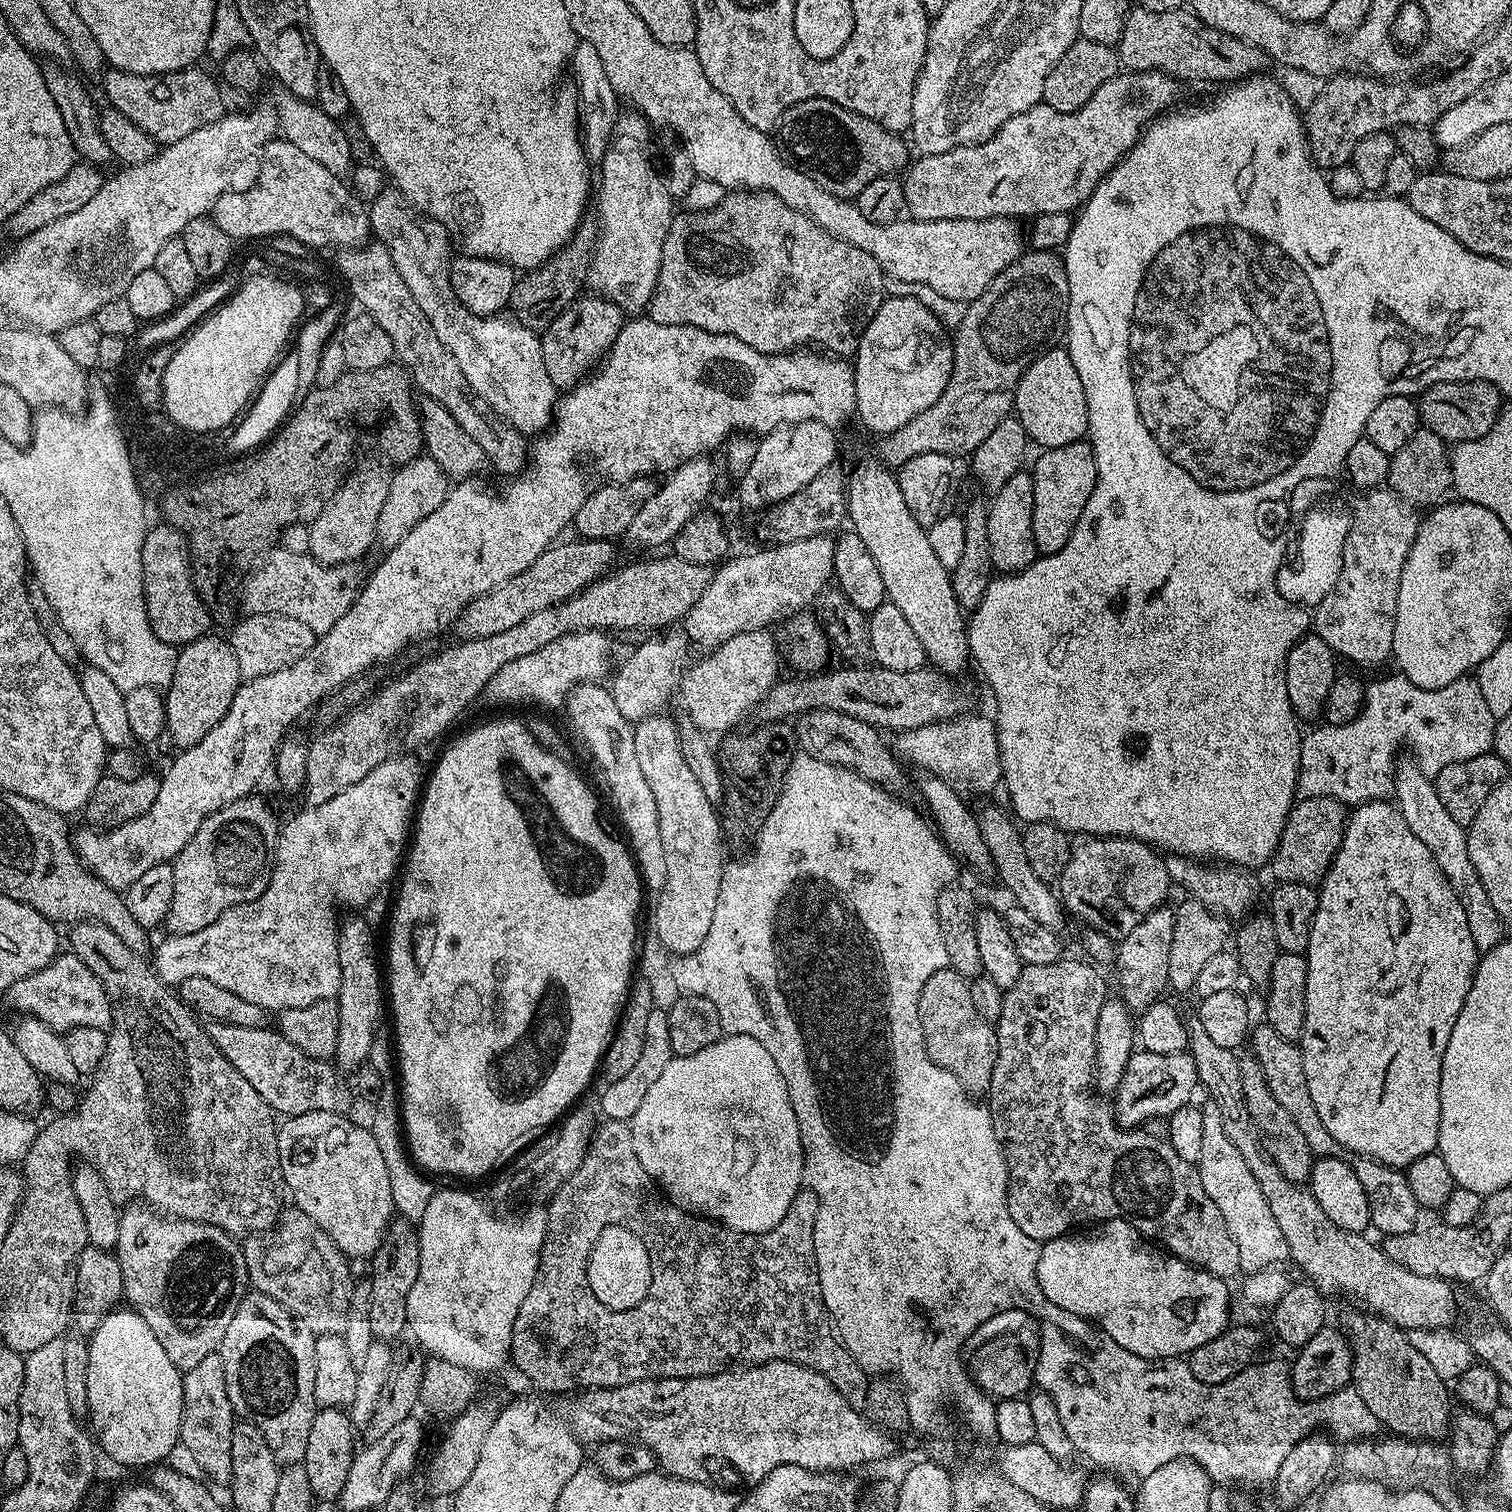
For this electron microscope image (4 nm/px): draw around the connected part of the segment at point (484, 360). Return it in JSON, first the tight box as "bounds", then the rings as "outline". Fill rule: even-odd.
{"bounds":[368,187,558,434],"outline":[[[385,187],[378,198],[370,201],[368,217],[372,223],[372,236],[390,250],[390,258],[394,258],[394,266],[398,266],[398,274],[402,274],[402,282],[414,294],[414,302],[418,302],[422,314],[426,314],[426,322],[434,326],[434,334],[442,341],[442,346],[454,354],[454,362],[466,374],[466,382],[478,394],[478,398],[486,398],[486,402],[510,426],[525,434],[540,434],[551,425],[556,410],[558,390],[550,382],[550,374],[546,374],[546,362],[542,362],[542,346],[540,336],[526,326],[522,326],[511,315],[479,316],[470,314],[462,302],[458,302],[458,294],[454,294],[454,286],[450,286],[450,266],[454,259],[454,244],[446,229],[436,220],[416,211],[408,199],[395,187]]]}

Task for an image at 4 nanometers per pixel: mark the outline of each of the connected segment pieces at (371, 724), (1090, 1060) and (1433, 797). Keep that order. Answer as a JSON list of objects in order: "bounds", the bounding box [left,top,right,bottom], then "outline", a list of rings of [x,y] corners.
[{"bounds":[303,554,713,803],"outline":[[[664,554],[653,555],[656,556],[653,560],[640,560],[625,568],[617,567],[611,574],[587,584],[568,600],[546,610],[538,610],[538,614],[530,614],[530,618],[518,622],[518,626],[510,626],[510,630],[502,630],[502,634],[466,640],[457,643],[457,648],[448,648],[437,656],[426,657],[417,668],[390,681],[377,696],[375,693],[363,704],[353,707],[343,718],[329,723],[325,727],[328,729],[321,736],[313,735],[308,745],[303,791],[303,795],[308,796],[307,803],[330,802],[334,794],[342,794],[346,786],[354,786],[354,782],[366,778],[374,766],[388,759],[388,739],[392,736],[392,728],[400,727],[407,716],[410,739],[438,739],[467,710],[468,703],[487,689],[490,678],[494,678],[506,662],[532,654],[534,650],[546,646],[546,642],[554,642],[554,638],[582,632],[585,628],[615,633],[636,632],[639,628],[664,630],[679,625],[685,614],[702,598],[702,592],[712,581],[713,569],[686,562],[675,554],[660,555]]]},{"bounds":[986,958,1241,1278],"outline":[[[1067,958],[1061,959],[1054,964],[1047,964],[1046,966],[1034,966],[1033,964],[1025,964],[1022,974],[1018,974],[1018,982],[1014,982],[1014,986],[1010,986],[1004,993],[1004,1001],[1002,1002],[1002,1014],[997,1018],[995,1023],[996,1037],[998,1038],[998,1054],[994,1062],[994,1074],[990,1074],[990,1086],[986,1093],[986,1107],[990,1118],[994,1122],[994,1134],[998,1138],[998,1142],[1004,1145],[1004,1157],[1008,1163],[1008,1209],[1010,1210],[1010,1218],[1014,1218],[1015,1224],[1020,1227],[1029,1238],[1034,1238],[1041,1242],[1046,1240],[1053,1240],[1059,1236],[1071,1233],[1077,1226],[1087,1225],[1089,1222],[1103,1222],[1106,1220],[1125,1220],[1130,1222],[1132,1228],[1140,1231],[1141,1236],[1147,1238],[1149,1241],[1155,1242],[1163,1251],[1178,1257],[1179,1260],[1185,1260],[1188,1264],[1193,1264],[1196,1268],[1206,1270],[1215,1276],[1223,1276],[1231,1278],[1235,1272],[1241,1271],[1240,1259],[1238,1258],[1238,1242],[1234,1242],[1234,1238],[1230,1234],[1230,1230],[1226,1230],[1226,1218],[1222,1218],[1222,1210],[1218,1210],[1218,1206],[1214,1206],[1214,1201],[1210,1198],[1210,1194],[1206,1194],[1206,1190],[1202,1187],[1202,1178],[1200,1177],[1197,1165],[1190,1161],[1183,1161],[1168,1144],[1167,1139],[1163,1135],[1155,1136],[1152,1132],[1144,1132],[1148,1130],[1141,1130],[1140,1128],[1122,1128],[1116,1123],[1114,1115],[1114,1108],[1111,1103],[1108,1104],[1094,1091],[1094,1061],[1096,1058],[1096,1023],[1098,1022],[1098,1010],[1102,1010],[1104,1001],[1109,995],[1108,988],[1104,985],[1104,980],[1099,976],[1097,969],[1091,963],[1083,962],[1084,964],[1075,964],[1072,960]]]},{"bounds":[1394,759,1506,950],"outline":[[[1401,759],[1396,765],[1394,777],[1394,803],[1399,808],[1402,818],[1406,818],[1406,826],[1414,830],[1425,846],[1430,846],[1438,866],[1446,874],[1454,894],[1458,894],[1458,902],[1462,902],[1462,910],[1466,910],[1466,926],[1470,926],[1470,934],[1474,937],[1474,946],[1478,950],[1487,950],[1498,946],[1505,939],[1506,925],[1500,919],[1498,910],[1490,903],[1486,895],[1486,886],[1482,886],[1482,878],[1478,878],[1478,870],[1474,870],[1474,862],[1470,862],[1468,853],[1468,834],[1465,825],[1454,822],[1450,818],[1446,806],[1442,806],[1442,798],[1438,798],[1435,783],[1420,769],[1415,759]]]}]

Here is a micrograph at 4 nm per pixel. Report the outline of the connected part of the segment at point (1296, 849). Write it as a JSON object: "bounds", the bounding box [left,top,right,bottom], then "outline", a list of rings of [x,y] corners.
{"bounds":[1270,796,1344,885],"outline":[[[1309,796],[1293,803],[1292,812],[1286,818],[1286,826],[1282,830],[1282,838],[1270,861],[1270,869],[1277,876],[1277,881],[1286,884],[1319,885],[1344,837],[1344,808],[1341,801],[1331,800],[1328,796]]]}

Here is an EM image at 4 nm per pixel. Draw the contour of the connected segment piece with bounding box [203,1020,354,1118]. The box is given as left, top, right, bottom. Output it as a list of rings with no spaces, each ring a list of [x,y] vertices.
[[[207,1020],[203,1023],[204,1032],[218,1046],[227,1061],[253,1086],[259,1096],[280,1116],[289,1117],[298,1114],[309,1113],[311,1110],[325,1110],[327,1113],[345,1115],[349,1113],[354,1100],[351,1087],[344,1082],[345,1077],[339,1069],[329,1061],[310,1058],[303,1054],[296,1046],[291,1045],[277,1029],[265,1027],[234,1026],[232,1023],[224,1023],[221,1020]]]

